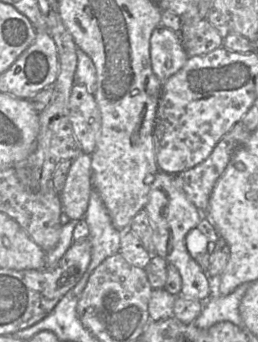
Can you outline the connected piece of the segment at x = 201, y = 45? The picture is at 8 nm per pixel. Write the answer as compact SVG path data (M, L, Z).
M207 18L182 25L179 33L188 56L205 55L223 46L222 36Z

